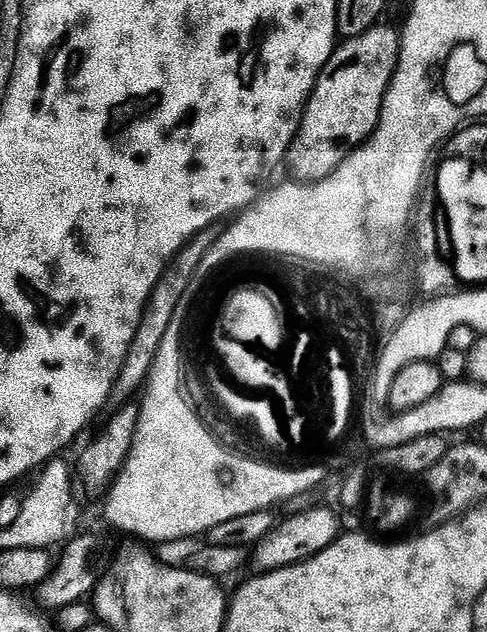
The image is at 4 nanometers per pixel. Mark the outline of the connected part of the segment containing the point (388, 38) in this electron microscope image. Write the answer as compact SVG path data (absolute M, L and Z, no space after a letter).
M377 25L358 37L344 39L322 69L316 87L308 99L308 105L304 109L300 131L296 134L296 139L290 145L286 156L295 167L295 176L311 179L312 182L321 182L329 177L337 168L338 162L345 159L349 151L359 147L361 143L367 143L368 138L376 132L376 126L380 123L380 110L400 60L401 32L397 28L395 31L392 27L384 26Z

